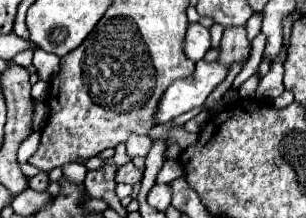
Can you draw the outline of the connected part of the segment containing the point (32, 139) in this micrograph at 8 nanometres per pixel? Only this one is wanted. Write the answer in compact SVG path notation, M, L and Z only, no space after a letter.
M32 133L20 145L17 153L19 163L27 163L28 159L36 152L41 140L41 133Z

